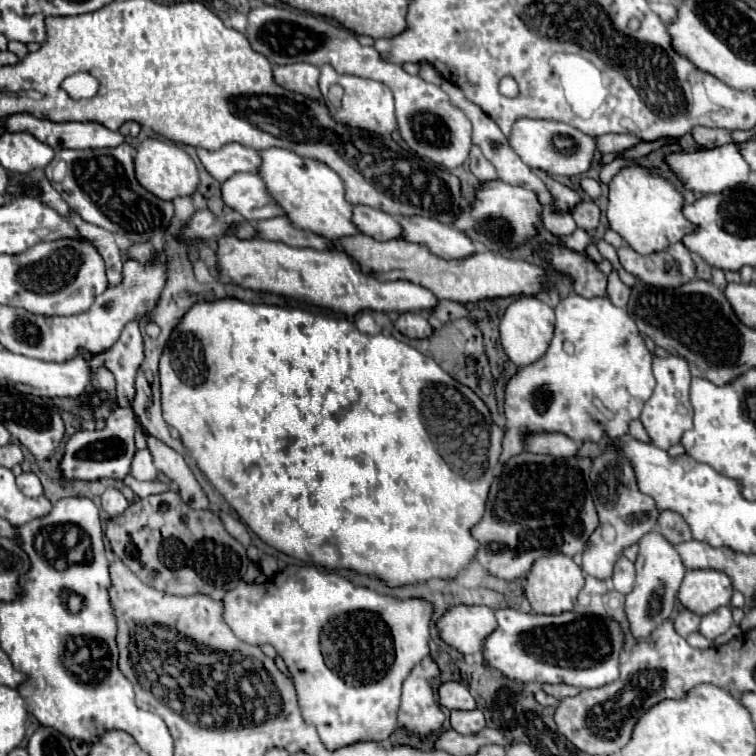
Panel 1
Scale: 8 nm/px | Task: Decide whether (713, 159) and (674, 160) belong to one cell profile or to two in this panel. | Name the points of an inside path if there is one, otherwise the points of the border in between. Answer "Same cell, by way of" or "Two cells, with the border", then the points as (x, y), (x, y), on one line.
Same cell, by way of (694, 168)

